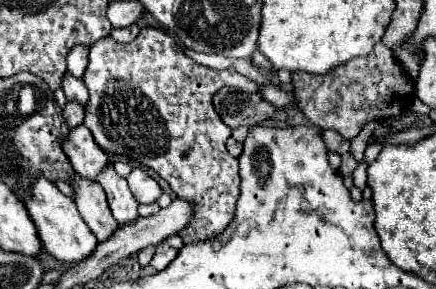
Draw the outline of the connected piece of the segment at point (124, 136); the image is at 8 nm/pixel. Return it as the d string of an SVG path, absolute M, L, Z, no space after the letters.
M144 26L138 38L128 44L114 42L110 36L92 44L90 62L84 74L84 84L90 90L90 102L86 104L84 126L92 132L96 144L112 156L124 156L132 162L152 168L172 186L178 198L186 198L194 204L194 218L180 232L184 242L206 240L206 238L214 238L216 234L220 234L230 224L234 216L234 204L238 200L238 184L240 184L238 160L234 156L230 156L230 160L226 156L220 156L216 160L200 160L200 158L190 158L190 156L194 156L192 152L210 154L212 150L214 152L218 150L216 154L226 154L222 150L226 150L230 128L214 112L212 96L222 86L234 86L240 90L256 92L256 82L238 74L234 68L218 72L208 66L200 66L182 52L182 46L168 32L160 28Z

